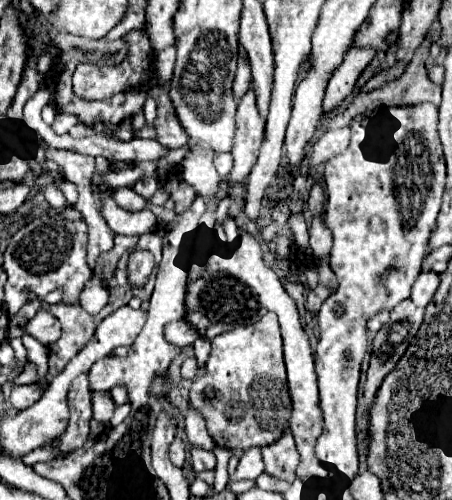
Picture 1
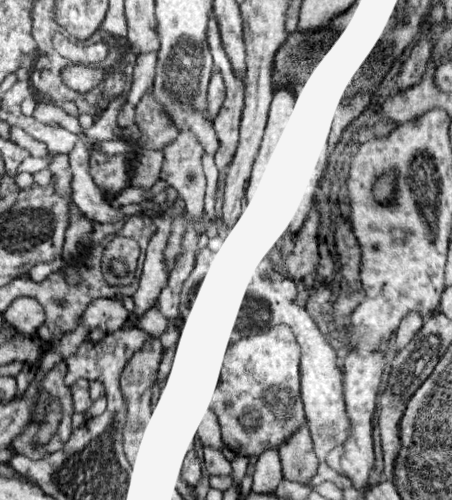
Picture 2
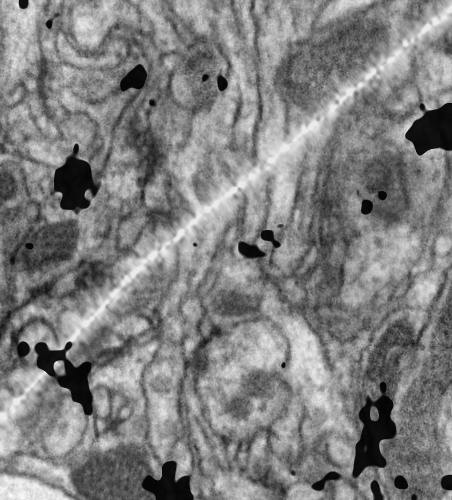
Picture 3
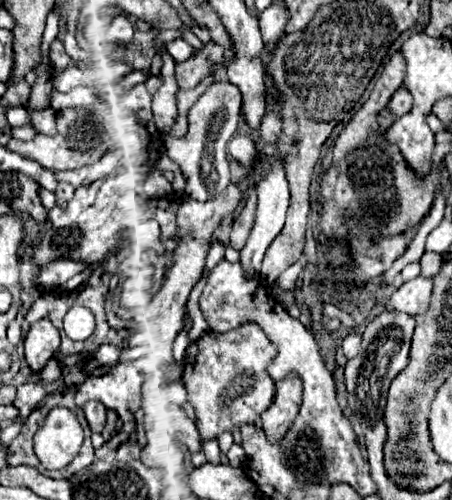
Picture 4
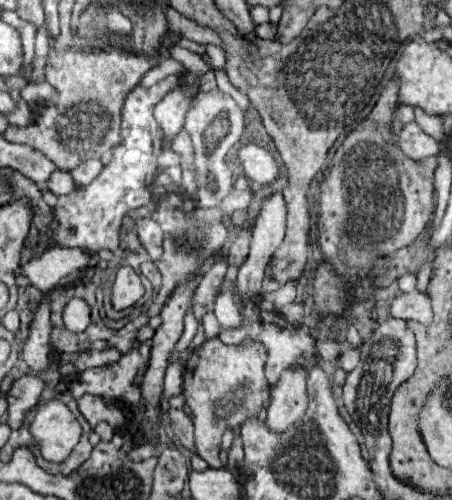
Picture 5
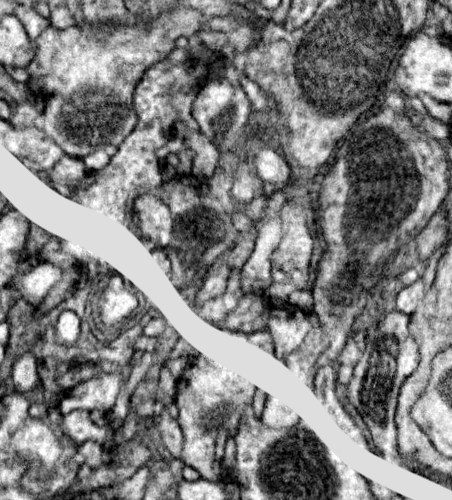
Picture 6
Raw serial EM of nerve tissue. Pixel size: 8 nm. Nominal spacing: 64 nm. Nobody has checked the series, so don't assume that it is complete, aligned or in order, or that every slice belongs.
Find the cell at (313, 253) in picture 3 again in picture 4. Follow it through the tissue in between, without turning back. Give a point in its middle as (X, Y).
(287, 282)

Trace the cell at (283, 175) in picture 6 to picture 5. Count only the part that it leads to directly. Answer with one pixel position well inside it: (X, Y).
(261, 167)

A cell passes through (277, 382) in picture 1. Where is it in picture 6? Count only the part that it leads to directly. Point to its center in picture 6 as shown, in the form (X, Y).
(212, 393)

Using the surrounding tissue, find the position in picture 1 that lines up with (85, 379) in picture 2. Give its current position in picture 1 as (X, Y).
(102, 391)

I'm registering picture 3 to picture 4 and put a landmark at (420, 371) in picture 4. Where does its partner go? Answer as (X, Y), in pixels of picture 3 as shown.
(428, 373)

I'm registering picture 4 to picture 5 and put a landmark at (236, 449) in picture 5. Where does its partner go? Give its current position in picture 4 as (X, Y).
(234, 442)

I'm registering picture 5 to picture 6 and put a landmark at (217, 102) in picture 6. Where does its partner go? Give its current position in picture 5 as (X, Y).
(209, 113)

